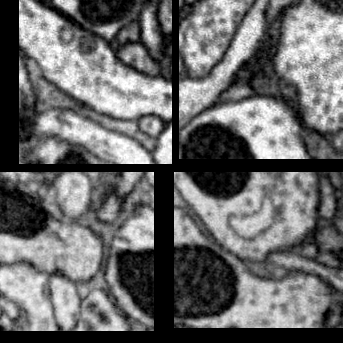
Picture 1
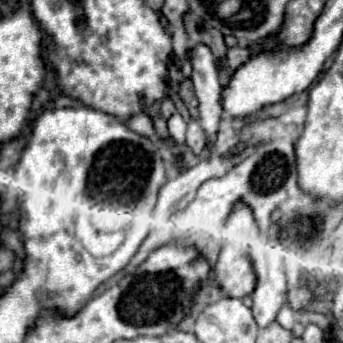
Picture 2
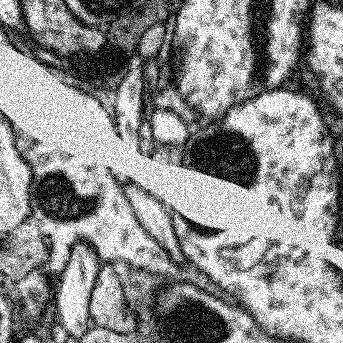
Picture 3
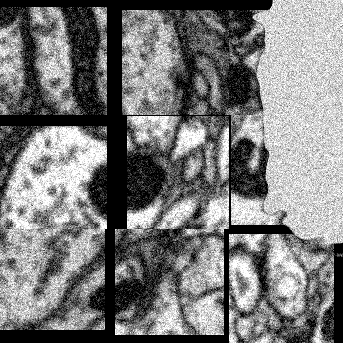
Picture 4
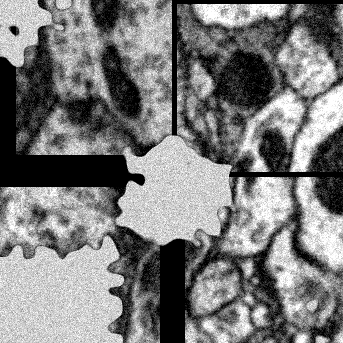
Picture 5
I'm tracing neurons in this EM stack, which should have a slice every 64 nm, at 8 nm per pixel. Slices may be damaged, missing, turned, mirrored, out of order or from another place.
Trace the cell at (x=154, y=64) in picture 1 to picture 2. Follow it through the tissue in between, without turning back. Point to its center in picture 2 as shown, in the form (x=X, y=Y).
(x=237, y=56)

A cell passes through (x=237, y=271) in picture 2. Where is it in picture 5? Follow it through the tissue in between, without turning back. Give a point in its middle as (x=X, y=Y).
(x=217, y=283)

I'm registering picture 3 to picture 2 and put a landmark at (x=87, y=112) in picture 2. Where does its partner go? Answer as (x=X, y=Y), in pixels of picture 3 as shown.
(x=256, y=96)

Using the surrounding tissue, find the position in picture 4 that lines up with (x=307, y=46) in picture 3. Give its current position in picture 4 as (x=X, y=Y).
(x=34, y=66)

